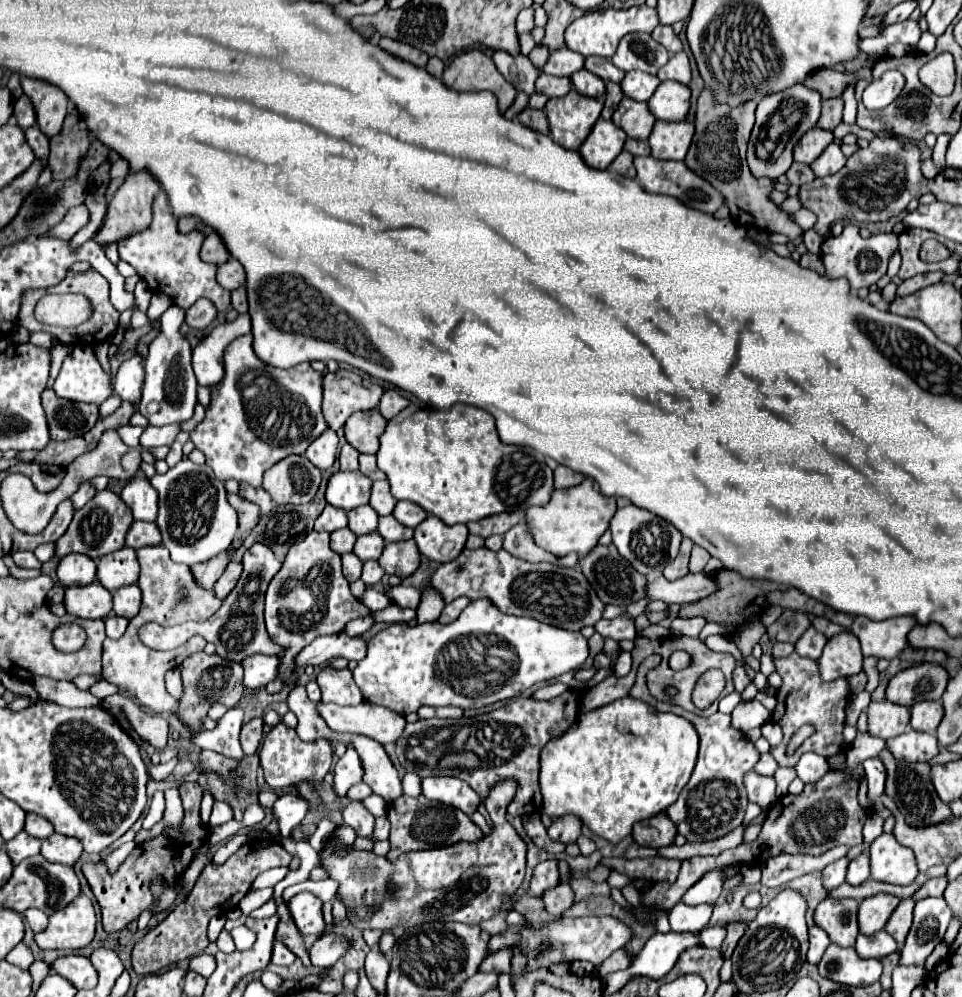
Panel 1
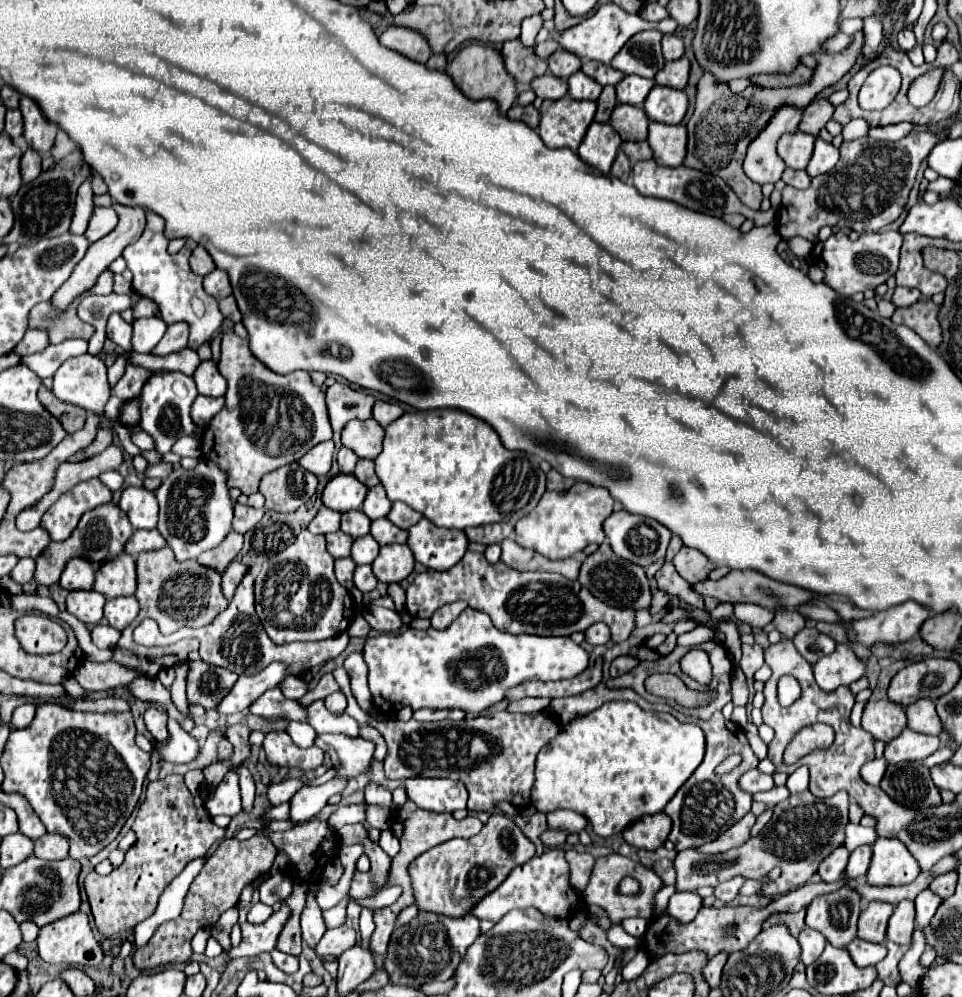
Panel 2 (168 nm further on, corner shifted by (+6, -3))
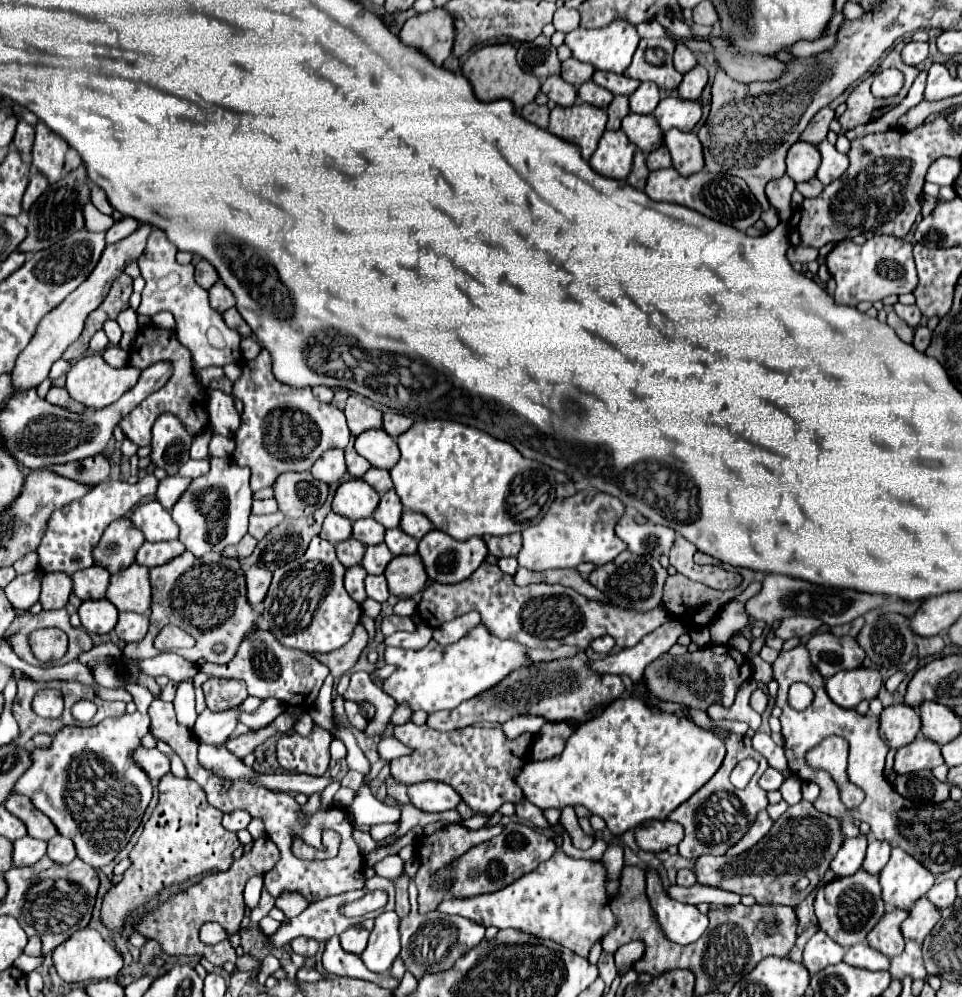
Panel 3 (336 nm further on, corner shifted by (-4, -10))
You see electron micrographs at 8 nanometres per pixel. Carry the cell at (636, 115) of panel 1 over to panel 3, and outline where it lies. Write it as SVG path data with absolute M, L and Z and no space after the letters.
M629 113L623 119L621 129L635 143L635 147L645 155L651 153L653 149L659 149L659 145L663 143L663 131L657 125L657 119L653 115Z

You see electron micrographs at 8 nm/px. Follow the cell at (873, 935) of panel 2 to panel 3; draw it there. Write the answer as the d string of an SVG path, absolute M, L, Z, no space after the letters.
M893 909L881 917L881 921L869 931L867 941L873 949L881 951L889 959L903 951L903 937L901 937L901 923L907 919L907 911Z

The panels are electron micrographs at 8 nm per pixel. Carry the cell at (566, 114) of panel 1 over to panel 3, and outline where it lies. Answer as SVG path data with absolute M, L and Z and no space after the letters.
M575 103L571 107L553 107L549 131L559 139L573 143L581 149L581 157L589 161L599 137L605 131L607 113L589 103Z

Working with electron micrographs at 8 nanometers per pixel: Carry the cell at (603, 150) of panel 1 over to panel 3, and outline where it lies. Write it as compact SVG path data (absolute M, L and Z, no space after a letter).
M605 131L599 139L595 153L589 159L589 165L611 179L625 179L629 175L635 145L627 139L627 135L619 131Z

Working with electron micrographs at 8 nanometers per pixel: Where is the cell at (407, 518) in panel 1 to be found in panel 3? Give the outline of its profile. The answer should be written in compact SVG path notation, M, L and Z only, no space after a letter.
M405 511L403 517L401 517L401 525L399 525L407 535L415 537L415 539L421 539L427 531L433 529L431 521L421 515L421 513L415 513L415 511Z

